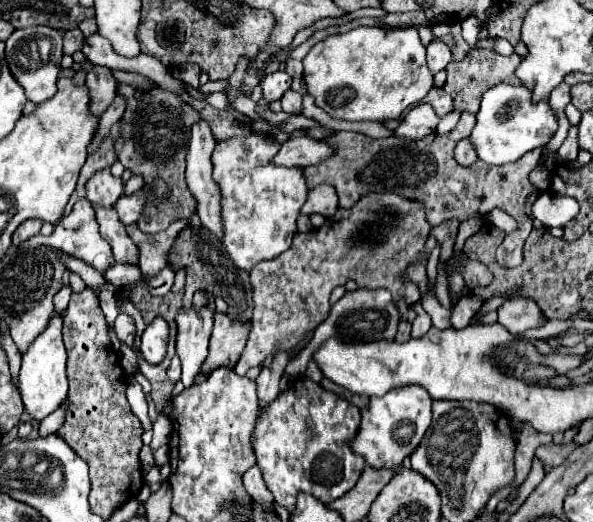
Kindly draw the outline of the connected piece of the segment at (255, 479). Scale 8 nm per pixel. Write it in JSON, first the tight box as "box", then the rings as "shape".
{"box":[243,466,273,504],"shape":[[[251,466],[247,470],[247,474],[243,474],[243,486],[247,486],[247,492],[253,494],[253,498],[257,502],[265,502],[265,504],[271,504],[273,498],[271,494],[267,492],[267,486],[263,482],[263,476],[261,476],[261,470],[257,466]]]}

